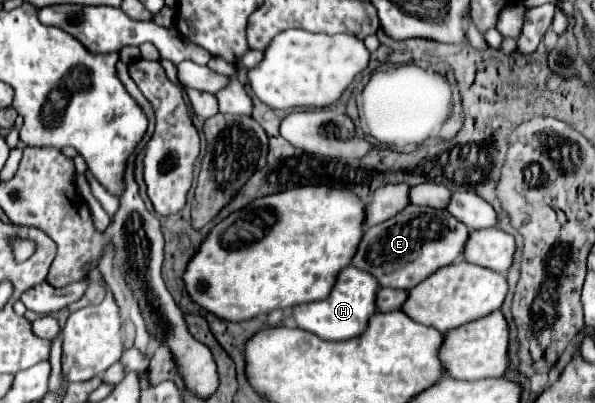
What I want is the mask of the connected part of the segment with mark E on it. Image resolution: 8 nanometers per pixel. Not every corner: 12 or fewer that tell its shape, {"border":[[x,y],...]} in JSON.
{"border":[[407,206],[367,228],[351,264],[409,290],[461,258],[469,230]]}

